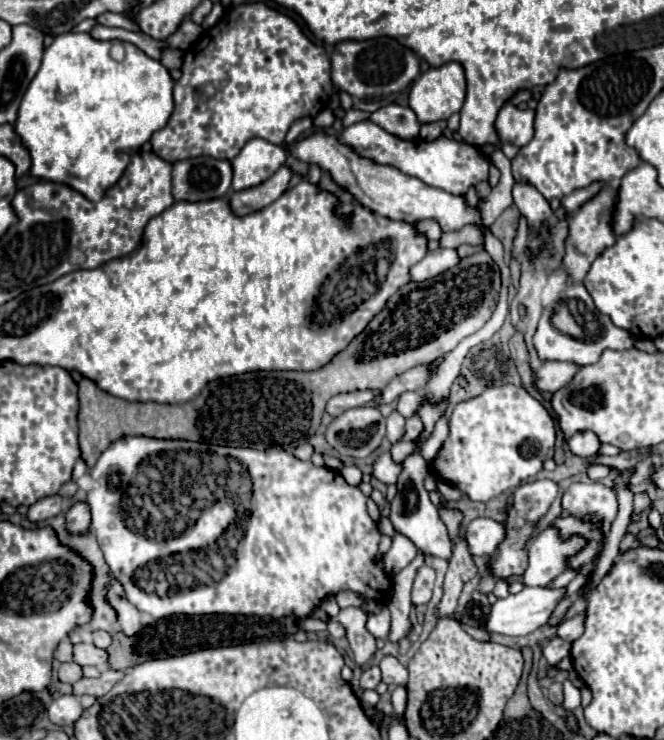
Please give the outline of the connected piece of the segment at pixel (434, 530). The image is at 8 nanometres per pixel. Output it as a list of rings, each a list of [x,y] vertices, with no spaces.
[[[414,453],[408,459],[404,459],[402,465],[404,465],[404,469],[396,483],[398,493],[390,501],[390,521],[398,533],[408,537],[416,545],[418,551],[422,551],[424,555],[442,557],[448,561],[452,557],[452,541],[448,539],[446,525],[440,519],[436,505],[432,505],[428,491],[424,489],[424,477],[428,475],[428,463],[424,461],[424,457],[420,453]]]

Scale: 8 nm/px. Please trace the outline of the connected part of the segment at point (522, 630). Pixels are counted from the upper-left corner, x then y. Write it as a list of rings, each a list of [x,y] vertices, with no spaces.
[[[524,587],[524,591],[520,591],[516,595],[508,595],[506,599],[498,599],[490,607],[490,613],[484,613],[482,607],[474,605],[472,611],[470,611],[470,617],[484,631],[502,633],[502,635],[528,635],[528,633],[536,631],[538,627],[542,627],[548,621],[548,617],[556,609],[556,605],[564,599],[564,595],[566,595],[566,587],[560,587],[560,589],[550,589],[550,587]]]

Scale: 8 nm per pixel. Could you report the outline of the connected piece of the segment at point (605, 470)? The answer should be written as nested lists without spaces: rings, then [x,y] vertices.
[[[592,465],[592,467],[588,467],[586,469],[586,473],[588,473],[588,477],[592,479],[592,481],[602,481],[604,477],[608,477],[610,475],[610,467],[606,467],[606,465]]]

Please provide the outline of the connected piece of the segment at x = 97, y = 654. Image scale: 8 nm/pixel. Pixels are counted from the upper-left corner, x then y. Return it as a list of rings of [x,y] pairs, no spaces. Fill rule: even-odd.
[[[76,643],[74,645],[74,663],[104,667],[104,665],[108,665],[108,653],[104,649],[98,649],[92,643]]]

